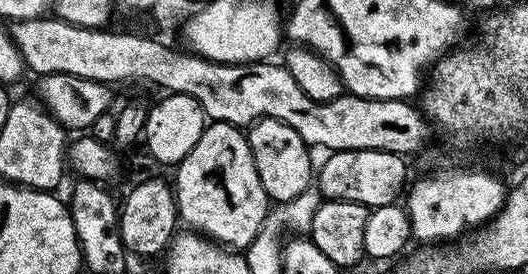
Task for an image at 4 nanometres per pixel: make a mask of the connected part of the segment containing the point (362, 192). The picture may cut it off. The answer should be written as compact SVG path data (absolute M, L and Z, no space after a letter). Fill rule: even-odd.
M341 151L330 153L326 158L317 174L317 185L324 199L355 201L368 208L379 208L396 203L406 187L406 159L392 152Z

